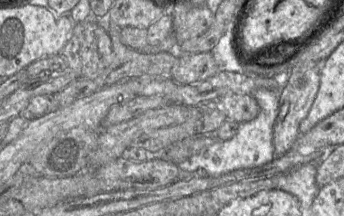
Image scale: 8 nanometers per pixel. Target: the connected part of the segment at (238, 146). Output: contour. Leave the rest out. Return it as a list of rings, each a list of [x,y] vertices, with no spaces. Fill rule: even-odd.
[[[260,88],[252,96],[257,101],[260,112],[251,121],[239,123],[237,133],[229,140],[216,141],[207,149],[192,155],[178,164],[180,170],[193,173],[204,168],[208,176],[219,176],[238,169],[248,169],[263,166],[275,158],[273,145],[273,127],[279,112],[279,91]]]

